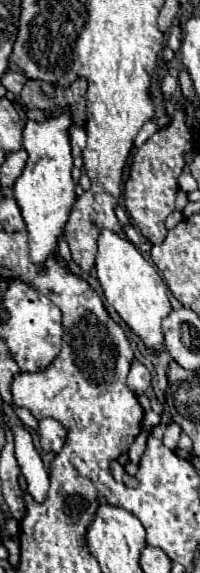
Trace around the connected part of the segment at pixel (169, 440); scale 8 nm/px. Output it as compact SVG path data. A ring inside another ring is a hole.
M168 423L166 425L166 431L164 431L164 445L168 447L168 449L176 449L178 447L178 435L180 435L180 429L178 429L178 425L176 423Z

